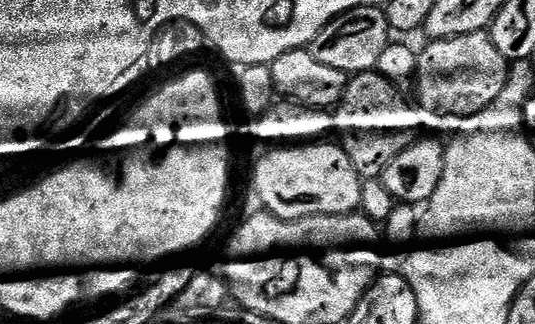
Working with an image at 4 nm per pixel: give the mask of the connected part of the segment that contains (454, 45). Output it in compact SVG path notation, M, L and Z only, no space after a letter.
M487 32L429 40L427 44L424 50L419 50L414 74L419 104L425 110L437 109L440 113L453 113L456 119L463 119L490 107L490 103L502 95L502 87L508 82L510 63L502 51L494 47Z

